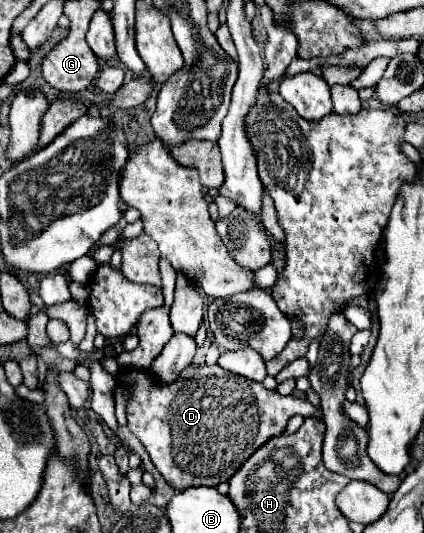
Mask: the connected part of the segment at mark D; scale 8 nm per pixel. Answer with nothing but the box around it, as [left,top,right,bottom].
[118,365,320,491]

